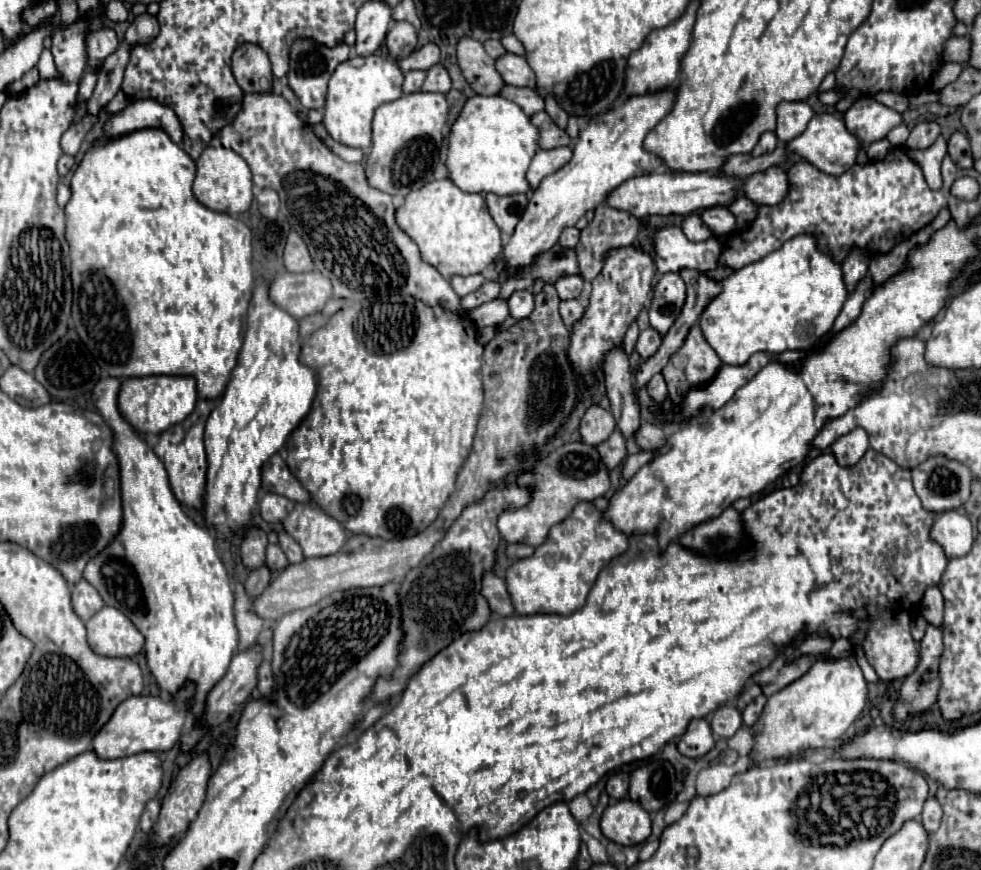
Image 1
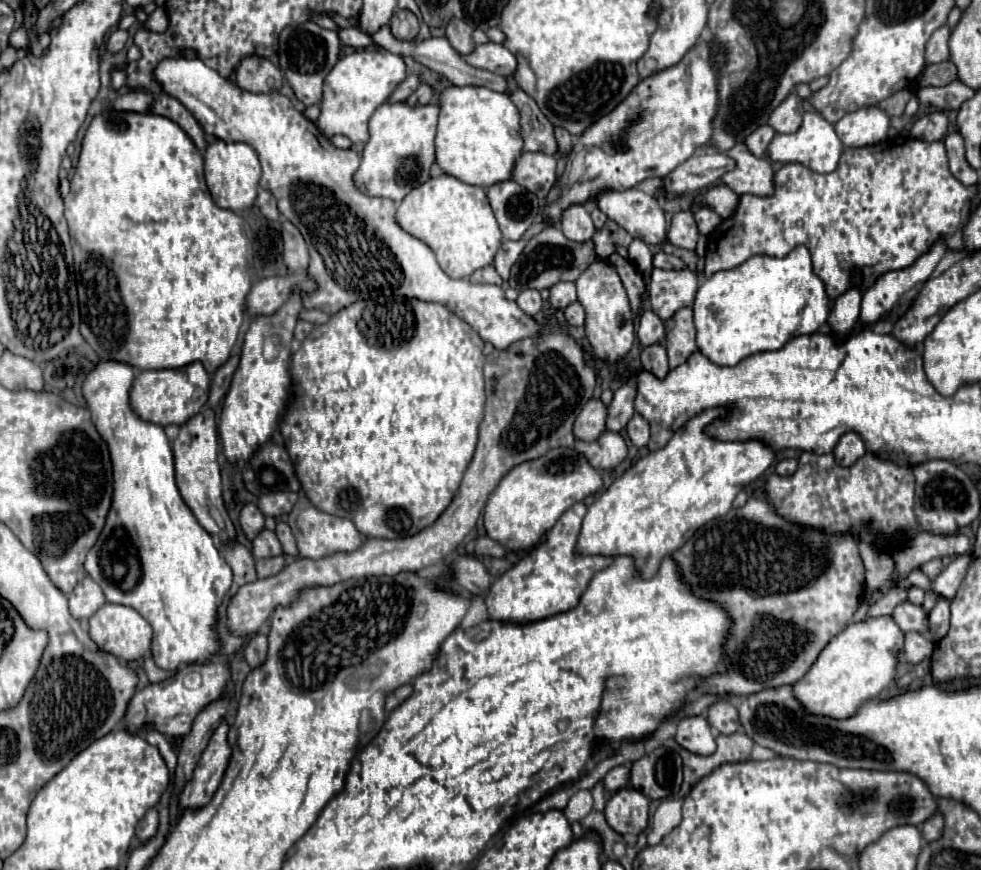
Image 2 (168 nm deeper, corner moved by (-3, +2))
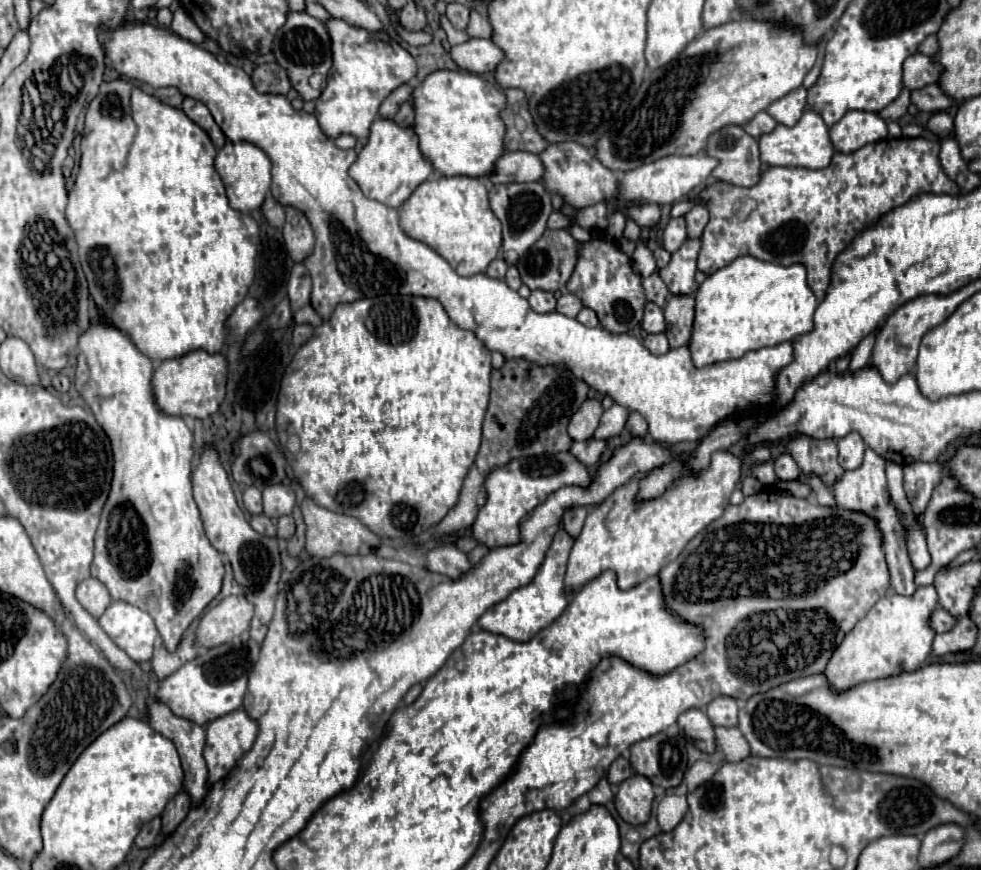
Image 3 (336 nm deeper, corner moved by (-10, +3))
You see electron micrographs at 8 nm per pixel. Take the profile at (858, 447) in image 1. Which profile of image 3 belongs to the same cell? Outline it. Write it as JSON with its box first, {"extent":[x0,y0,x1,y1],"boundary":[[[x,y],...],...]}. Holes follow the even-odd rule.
{"extent":[837,433,865,469],"boundary":[[[849,433],[847,437],[841,437],[837,441],[837,447],[839,447],[839,465],[843,465],[843,469],[857,469],[861,465],[865,443],[859,437],[859,433]]]}

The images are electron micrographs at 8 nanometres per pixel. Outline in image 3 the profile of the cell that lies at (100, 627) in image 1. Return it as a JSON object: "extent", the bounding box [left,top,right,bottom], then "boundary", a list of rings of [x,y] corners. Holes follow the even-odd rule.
{"extent":[99,601,157,661],"boundary":[[[113,601],[99,617],[99,625],[133,661],[151,659],[157,627],[147,611],[125,601]]]}

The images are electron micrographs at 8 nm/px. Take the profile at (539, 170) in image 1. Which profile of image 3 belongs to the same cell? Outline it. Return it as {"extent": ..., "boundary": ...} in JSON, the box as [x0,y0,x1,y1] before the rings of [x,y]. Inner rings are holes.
{"extent":[489,151,545,183],"boundary":[[[509,151],[499,159],[499,169],[495,171],[495,177],[489,177],[491,183],[511,183],[511,181],[539,181],[543,183],[545,165],[539,155],[527,153],[527,151]]]}

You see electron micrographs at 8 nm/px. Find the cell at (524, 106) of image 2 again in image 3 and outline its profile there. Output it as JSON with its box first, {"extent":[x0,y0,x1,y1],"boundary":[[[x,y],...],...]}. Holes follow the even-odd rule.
{"extent":[501,89,549,153],"boundary":[[[507,89],[507,107],[501,113],[507,135],[505,135],[505,149],[507,151],[529,151],[541,153],[549,147],[549,141],[537,131],[535,121],[529,113],[529,101],[521,89]]]}

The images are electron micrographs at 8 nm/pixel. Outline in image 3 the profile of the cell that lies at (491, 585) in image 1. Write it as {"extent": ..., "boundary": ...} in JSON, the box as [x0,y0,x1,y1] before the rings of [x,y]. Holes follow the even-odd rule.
{"extent":[427,543,473,579],"boundary":[[[443,543],[427,553],[427,569],[457,579],[459,575],[471,571],[473,563],[469,561],[467,553],[459,551],[455,543]]]}

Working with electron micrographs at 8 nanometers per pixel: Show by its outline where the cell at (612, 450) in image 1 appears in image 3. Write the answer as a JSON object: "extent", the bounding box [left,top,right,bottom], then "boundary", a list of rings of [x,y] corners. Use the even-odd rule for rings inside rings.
{"extent":[571,439,607,467],"boundary":[[[603,439],[575,441],[571,445],[571,453],[575,453],[575,457],[579,457],[579,461],[583,461],[583,465],[587,465],[587,467],[597,467],[597,463],[605,451],[607,451],[607,441],[603,441]]]}

